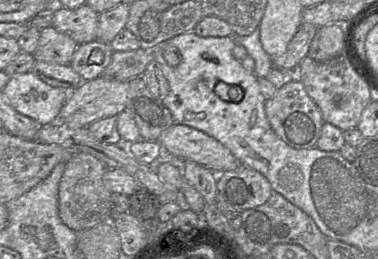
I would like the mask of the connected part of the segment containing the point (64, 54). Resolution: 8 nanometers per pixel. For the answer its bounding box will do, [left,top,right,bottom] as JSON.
[33,26,78,64]

